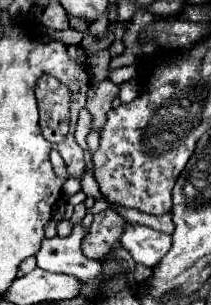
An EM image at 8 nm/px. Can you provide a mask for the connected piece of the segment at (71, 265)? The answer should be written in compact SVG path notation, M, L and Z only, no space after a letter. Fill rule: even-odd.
M82 224L74 226L72 234L66 238L60 238L60 236L46 238L42 242L42 248L36 254L38 268L48 270L48 272L62 272L68 276L76 276L78 280L96 278L100 274L98 270L102 270L102 264L82 254L82 248L80 248L82 238L84 238Z

